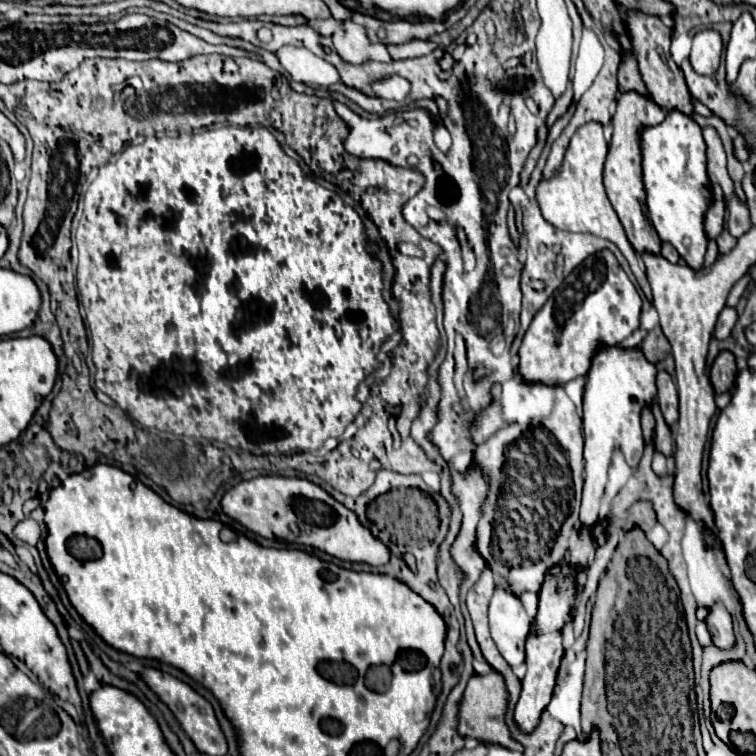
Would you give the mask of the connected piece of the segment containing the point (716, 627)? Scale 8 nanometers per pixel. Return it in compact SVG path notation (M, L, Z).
M717 602L713 606L713 610L709 612L707 620L705 620L711 636L713 636L713 644L721 650L731 650L735 646L735 634L733 634L733 620L731 614L725 610L725 606L721 602Z

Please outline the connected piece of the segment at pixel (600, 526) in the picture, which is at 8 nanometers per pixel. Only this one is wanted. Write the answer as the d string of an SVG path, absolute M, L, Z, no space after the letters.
M603 518L603 520L597 520L595 524L589 526L589 534L591 534L591 540L593 540L595 548L599 548L607 542L607 524L609 524L609 520Z

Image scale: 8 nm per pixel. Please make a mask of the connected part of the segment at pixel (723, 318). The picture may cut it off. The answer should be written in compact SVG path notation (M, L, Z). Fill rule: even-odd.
M723 308L723 312L719 314L719 320L717 320L713 338L715 338L715 340L725 340L725 338L729 338L735 322L737 322L737 312L735 312L735 308Z

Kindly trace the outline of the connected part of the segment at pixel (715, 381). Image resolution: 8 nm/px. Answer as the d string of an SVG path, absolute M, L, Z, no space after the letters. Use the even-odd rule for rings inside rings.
M719 352L715 358L711 370L709 370L709 380L715 390L715 394L723 394L733 390L737 378L737 368L735 368L735 356L731 352Z

